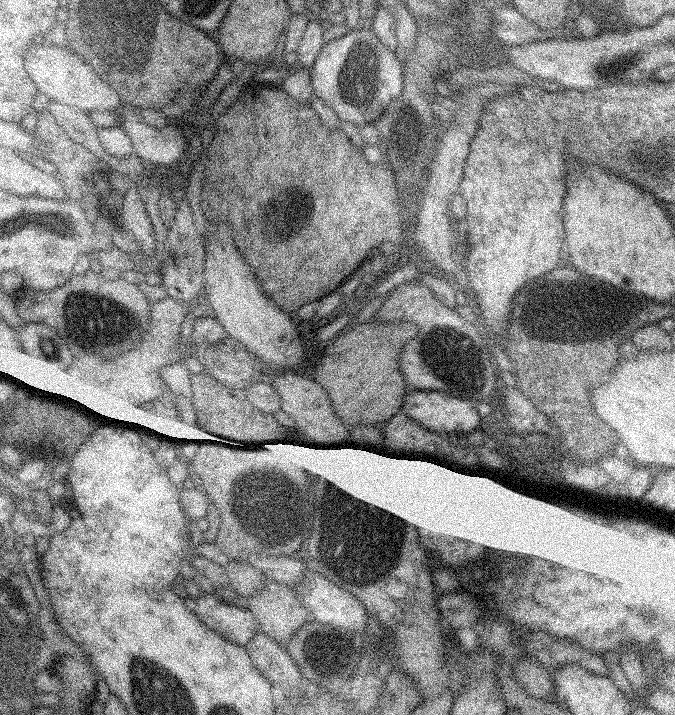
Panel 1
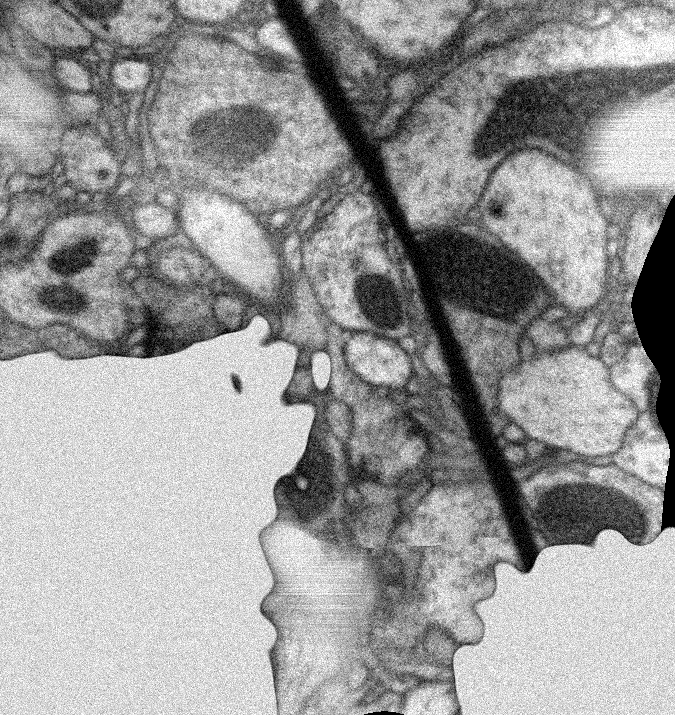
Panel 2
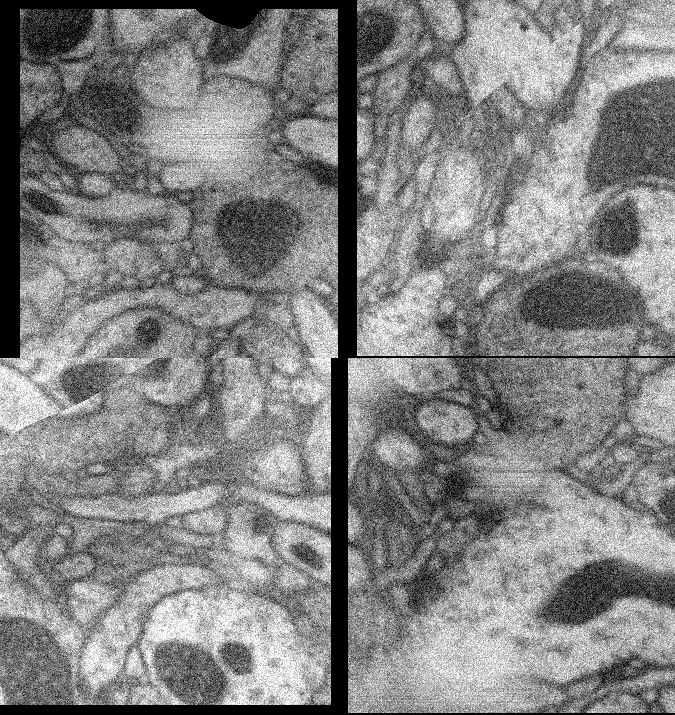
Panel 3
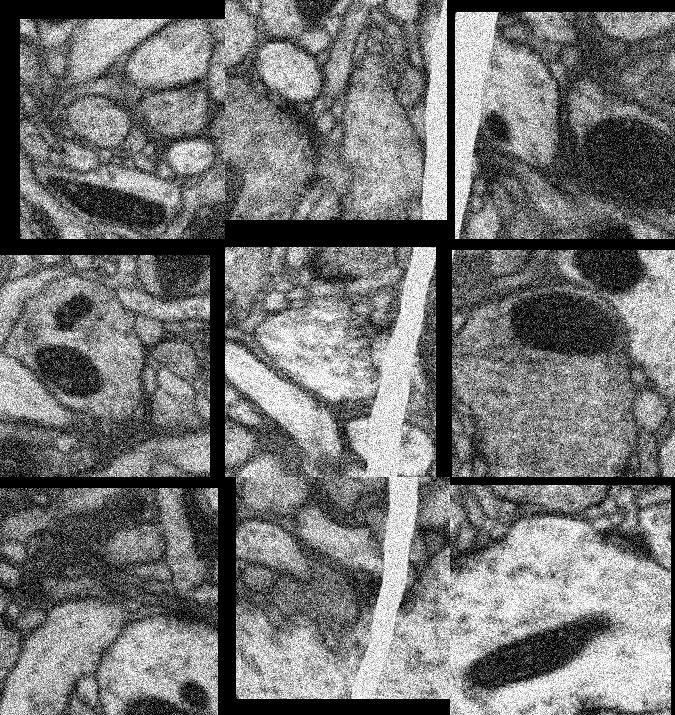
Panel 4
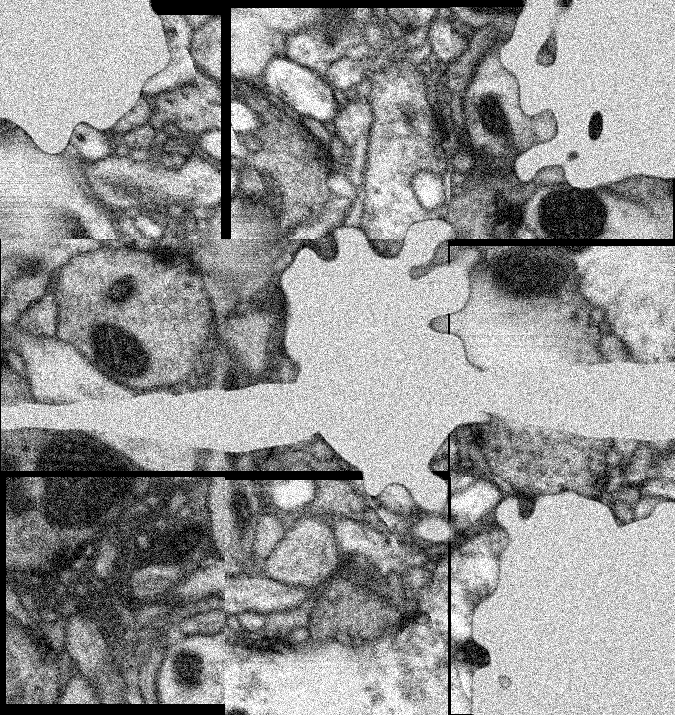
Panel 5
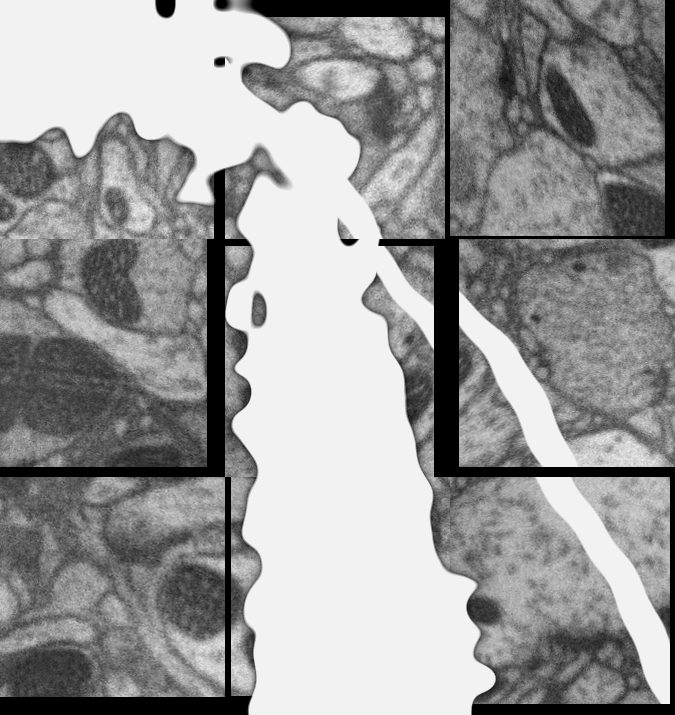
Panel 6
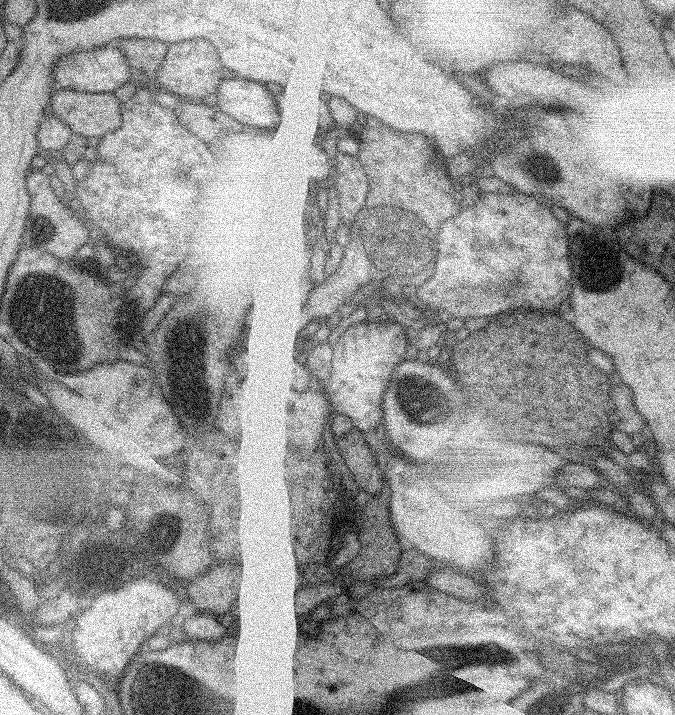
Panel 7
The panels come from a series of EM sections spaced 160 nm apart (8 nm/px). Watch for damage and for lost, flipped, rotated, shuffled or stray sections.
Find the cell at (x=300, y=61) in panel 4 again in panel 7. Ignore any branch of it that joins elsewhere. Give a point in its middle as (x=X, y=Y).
(x=246, y=102)

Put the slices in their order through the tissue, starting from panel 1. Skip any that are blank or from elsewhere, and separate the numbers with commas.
1, 2, 3, 4, 5, 6, 7

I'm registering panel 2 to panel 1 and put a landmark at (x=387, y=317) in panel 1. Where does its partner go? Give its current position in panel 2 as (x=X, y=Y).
(x=331, y=237)

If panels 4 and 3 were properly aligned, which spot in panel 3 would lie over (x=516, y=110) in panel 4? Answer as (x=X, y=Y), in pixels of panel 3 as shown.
(x=552, y=81)

